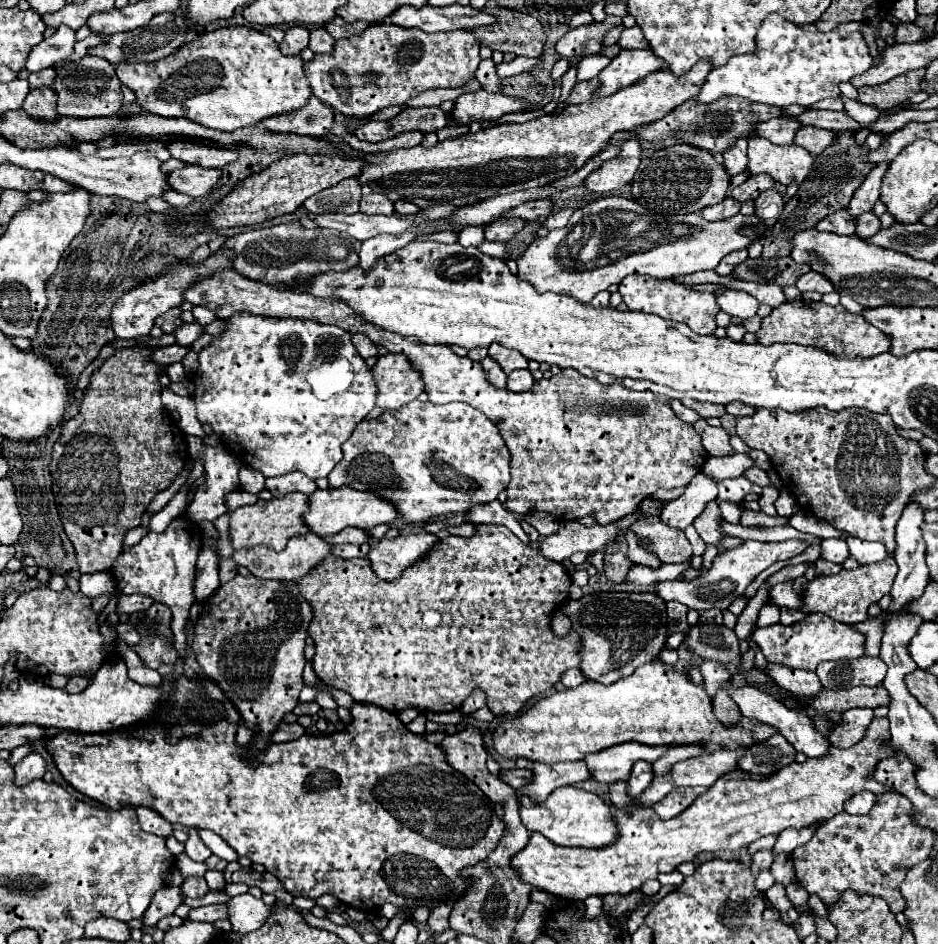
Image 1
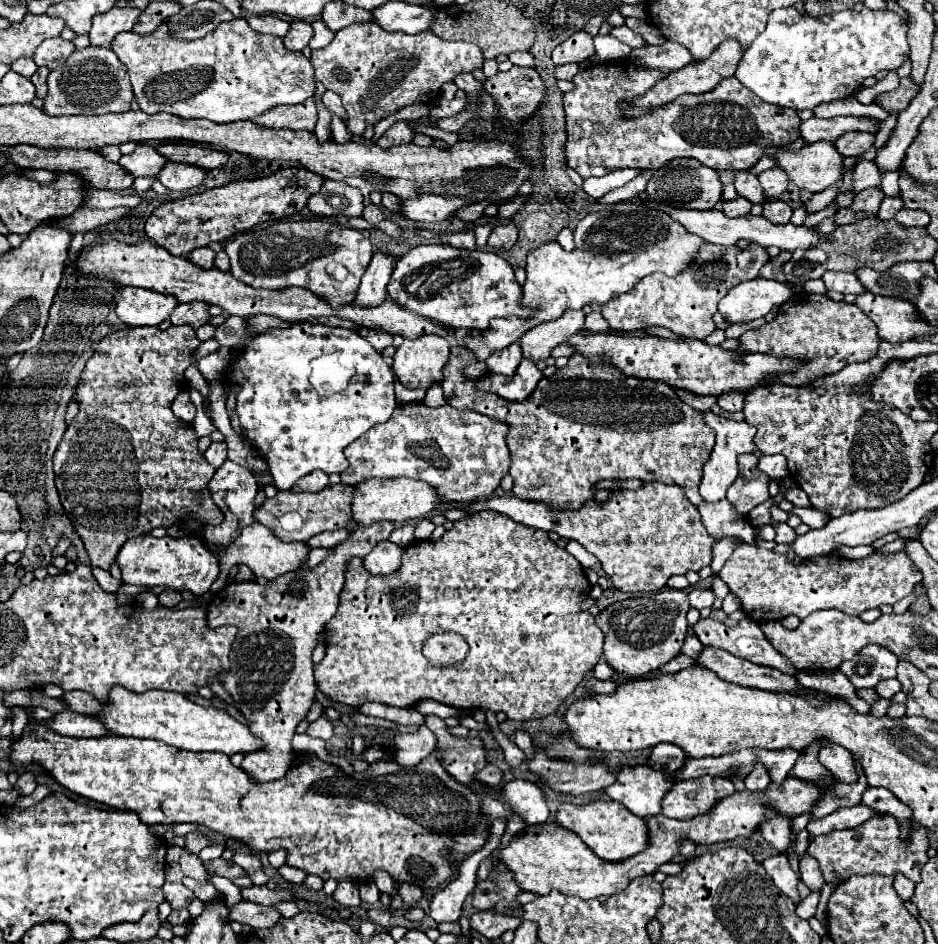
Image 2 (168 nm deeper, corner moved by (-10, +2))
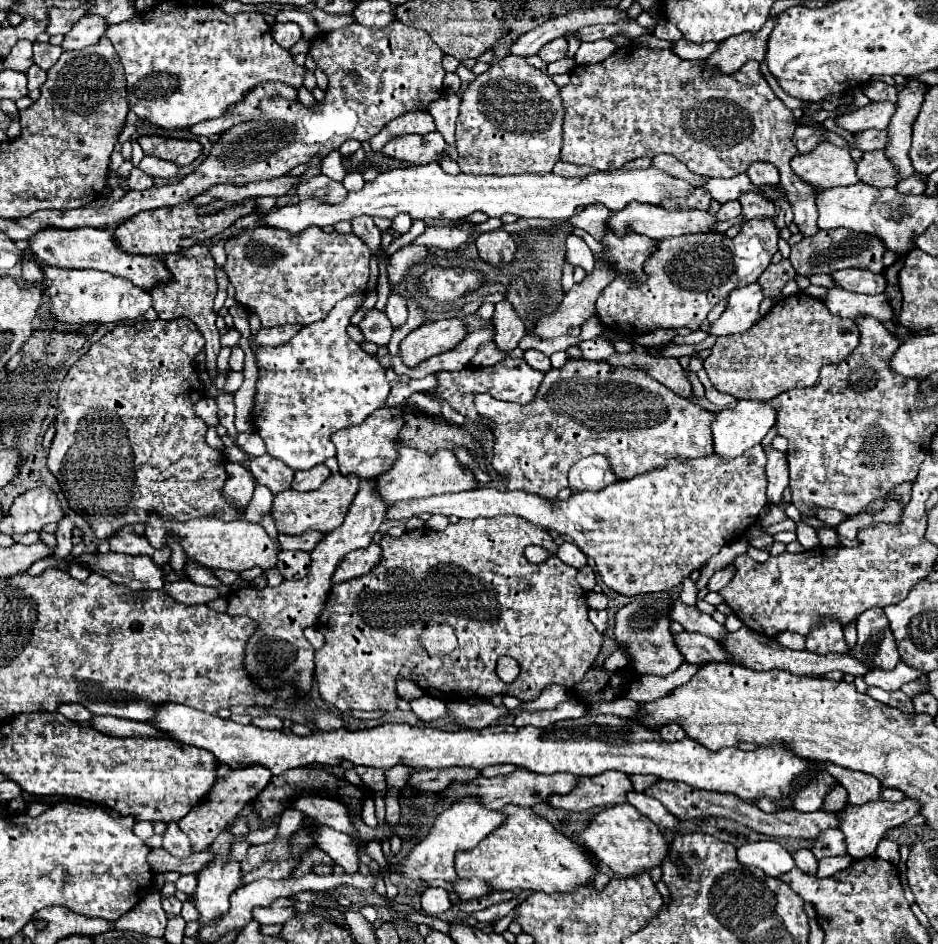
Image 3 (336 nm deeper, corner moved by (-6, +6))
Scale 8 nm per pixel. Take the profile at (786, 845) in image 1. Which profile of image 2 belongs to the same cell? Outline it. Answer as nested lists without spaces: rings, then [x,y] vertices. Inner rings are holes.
[[[867,805],[839,809],[823,819],[811,819],[807,825],[807,831],[809,831],[809,835],[817,837],[817,835],[825,835],[825,833],[831,833],[837,829],[855,829],[875,815],[879,815],[879,813]]]

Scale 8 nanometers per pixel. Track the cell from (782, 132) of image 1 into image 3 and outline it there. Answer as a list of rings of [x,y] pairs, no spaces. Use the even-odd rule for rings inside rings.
[[[869,103],[863,109],[835,117],[835,125],[847,133],[859,133],[865,129],[885,129],[893,115],[895,103]]]

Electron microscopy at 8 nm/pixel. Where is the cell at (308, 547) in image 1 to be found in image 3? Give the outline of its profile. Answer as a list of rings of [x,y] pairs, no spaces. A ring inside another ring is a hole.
[[[151,517],[149,523],[145,525],[145,535],[155,549],[167,545],[165,535],[169,531],[177,535],[189,559],[195,559],[211,569],[229,569],[239,573],[243,569],[261,567],[263,571],[267,571],[277,567],[277,555],[281,553],[279,541],[271,539],[259,523],[249,523],[245,519],[237,519],[231,523],[225,523],[221,519],[193,519],[187,523],[173,523],[173,521],[159,521],[157,517]]]

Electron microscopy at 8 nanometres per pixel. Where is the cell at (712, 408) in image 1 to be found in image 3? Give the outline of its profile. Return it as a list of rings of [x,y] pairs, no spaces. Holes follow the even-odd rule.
[[[613,353],[607,357],[607,363],[611,365],[623,365],[623,367],[633,367],[641,369],[665,387],[669,387],[675,395],[679,397],[691,397],[693,387],[685,377],[685,371],[681,369],[679,361],[675,357],[653,357],[653,355],[643,355],[643,353]]]

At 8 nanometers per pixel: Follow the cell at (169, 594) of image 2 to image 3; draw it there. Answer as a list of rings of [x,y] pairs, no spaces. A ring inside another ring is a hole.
[[[189,579],[183,581],[167,581],[163,585],[163,591],[169,593],[169,597],[173,597],[179,603],[187,603],[187,605],[195,605],[195,603],[207,603],[211,599],[219,599],[219,589],[213,587],[203,587],[203,585],[195,585]]]

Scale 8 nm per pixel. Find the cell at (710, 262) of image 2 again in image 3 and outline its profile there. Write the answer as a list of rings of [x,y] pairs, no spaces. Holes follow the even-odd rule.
[[[773,219],[745,221],[739,235],[729,239],[719,233],[697,233],[663,239],[659,249],[645,263],[649,279],[639,287],[629,287],[625,277],[617,277],[607,285],[595,307],[601,323],[623,337],[637,337],[655,329],[687,327],[697,331],[707,313],[737,287],[745,287],[759,279],[777,251],[779,229]]]

